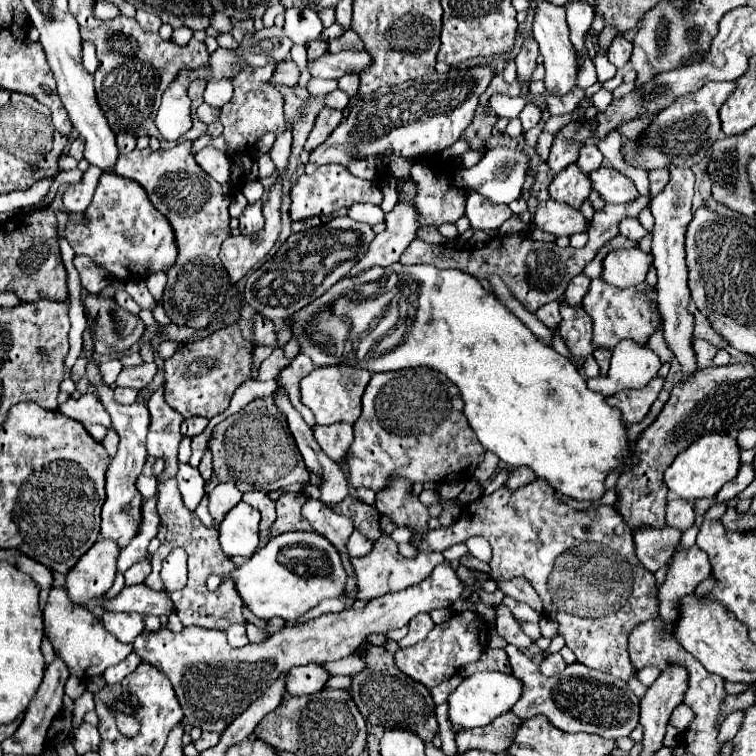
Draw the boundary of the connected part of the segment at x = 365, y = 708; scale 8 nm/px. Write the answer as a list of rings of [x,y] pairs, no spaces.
[[[370,645],[368,653],[362,657],[366,661],[366,669],[358,675],[352,675],[352,699],[356,701],[362,717],[370,725],[382,725],[384,729],[410,729],[422,741],[432,741],[438,721],[434,717],[434,701],[430,691],[416,681],[410,681],[404,673],[394,669],[394,659],[384,647]]]

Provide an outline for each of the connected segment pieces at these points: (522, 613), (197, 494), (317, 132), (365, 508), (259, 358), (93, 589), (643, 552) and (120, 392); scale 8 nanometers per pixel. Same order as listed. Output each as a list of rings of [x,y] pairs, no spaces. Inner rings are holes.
[[[504,595],[504,605],[510,607],[510,611],[514,613],[514,617],[518,621],[532,621],[532,623],[538,623],[540,621],[540,613],[536,613],[532,607],[528,607],[526,603],[520,603],[508,595]]]
[[[180,463],[178,467],[178,475],[176,475],[182,499],[186,503],[186,507],[190,511],[194,511],[200,503],[200,499],[204,497],[204,479],[200,477],[198,469],[194,469],[188,463]]]
[[[324,107],[316,117],[316,123],[314,123],[314,127],[308,135],[308,141],[306,141],[304,149],[314,151],[318,145],[322,145],[322,141],[326,141],[326,137],[334,131],[334,127],[340,125],[340,121],[342,121],[342,111]]]
[[[350,495],[346,499],[342,499],[342,503],[334,503],[330,505],[334,509],[334,513],[340,515],[348,515],[354,521],[354,529],[358,529],[362,535],[372,537],[374,541],[382,535],[380,531],[380,513],[376,507],[362,503],[360,499],[352,499]]]
[[[256,346],[253,352],[253,366],[251,379],[256,380],[260,364],[265,360],[270,353],[272,353],[272,348],[267,346]]]
[[[100,537],[94,549],[90,549],[90,553],[86,553],[86,557],[66,575],[68,597],[80,605],[100,599],[114,583],[118,553],[120,547],[114,539]]]
[[[672,527],[642,529],[642,533],[638,533],[638,537],[634,537],[636,557],[650,573],[654,573],[668,563],[678,539],[680,539],[680,531],[672,529]]]
[[[124,387],[114,389],[114,399],[122,405],[130,405],[130,401],[134,401],[136,397],[138,397],[138,391],[134,391],[134,389],[124,389]]]

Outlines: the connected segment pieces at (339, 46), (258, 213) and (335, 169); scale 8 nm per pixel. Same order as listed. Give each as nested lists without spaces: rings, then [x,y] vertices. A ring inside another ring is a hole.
[[[348,29],[342,37],[334,39],[330,45],[334,45],[336,51],[344,51],[344,49],[352,49],[352,51],[356,51],[356,49],[364,49],[360,37],[356,37],[356,33],[352,33],[352,29]]]
[[[262,201],[250,203],[240,215],[240,231],[242,233],[258,233],[262,229]]]
[[[328,163],[314,171],[314,175],[302,175],[296,185],[292,187],[292,207],[290,217],[292,221],[302,221],[316,215],[330,215],[332,211],[338,211],[342,207],[352,207],[354,203],[374,203],[380,205],[384,195],[378,187],[378,181],[366,181],[354,177],[344,165]]]

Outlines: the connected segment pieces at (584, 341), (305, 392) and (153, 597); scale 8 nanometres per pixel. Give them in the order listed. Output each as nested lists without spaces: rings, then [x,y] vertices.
[[[562,305],[560,313],[562,313],[562,323],[558,331],[566,341],[570,353],[576,357],[576,363],[580,365],[580,371],[582,371],[584,357],[594,351],[590,345],[590,339],[592,339],[590,315],[582,309],[582,305],[576,305],[576,307]]]
[[[348,365],[318,367],[300,381],[300,397],[302,403],[314,413],[318,425],[332,425],[338,421],[354,423],[360,417],[362,395],[368,381],[370,381],[370,373],[366,369],[348,367]]]
[[[132,585],[124,587],[114,599],[104,601],[104,611],[136,611],[142,615],[170,615],[174,603],[164,591],[152,591],[150,587]]]

